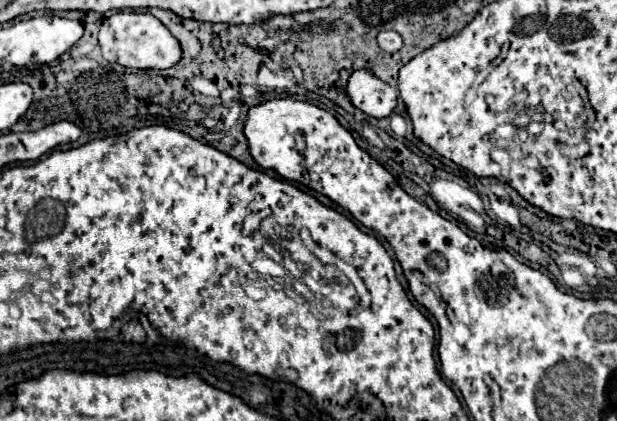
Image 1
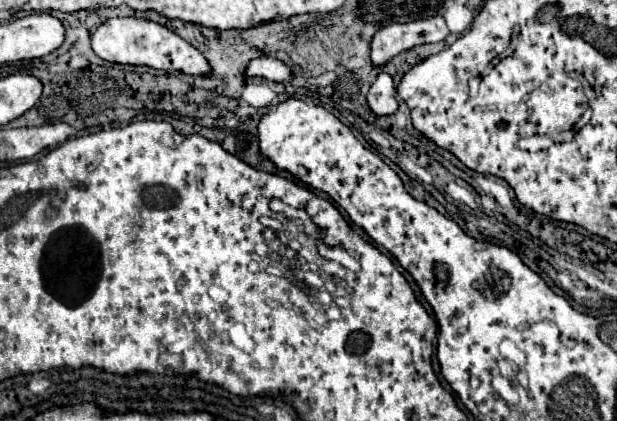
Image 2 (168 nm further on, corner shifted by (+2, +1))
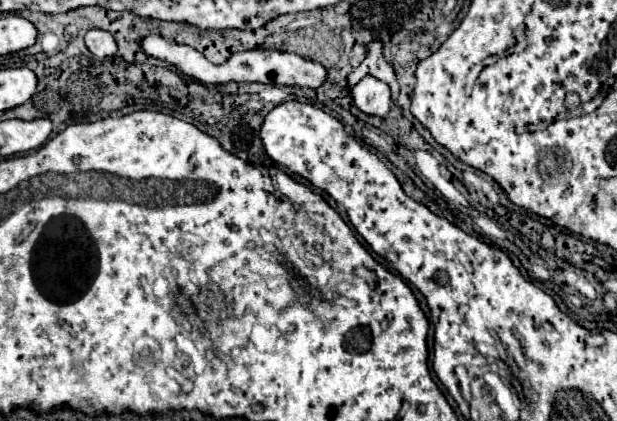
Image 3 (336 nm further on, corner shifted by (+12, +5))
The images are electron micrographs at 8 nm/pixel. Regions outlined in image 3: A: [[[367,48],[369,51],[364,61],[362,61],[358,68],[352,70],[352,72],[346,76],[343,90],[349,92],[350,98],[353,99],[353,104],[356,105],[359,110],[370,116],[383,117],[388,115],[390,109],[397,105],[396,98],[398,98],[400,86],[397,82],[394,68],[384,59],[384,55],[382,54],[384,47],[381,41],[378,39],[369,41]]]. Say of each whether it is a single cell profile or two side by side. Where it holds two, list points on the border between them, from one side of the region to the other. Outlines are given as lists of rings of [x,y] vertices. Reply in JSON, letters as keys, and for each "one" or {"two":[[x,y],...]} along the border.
{"A":{"two":[[350,93],[366,75],[373,75],[383,81],[389,88],[390,104],[392,106]]}}

